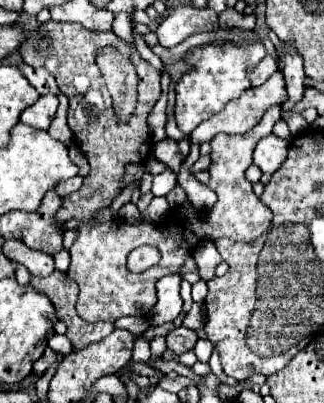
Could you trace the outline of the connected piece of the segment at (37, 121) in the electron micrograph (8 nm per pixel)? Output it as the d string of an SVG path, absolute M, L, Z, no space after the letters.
M43 95L43 97L39 97L37 103L33 103L31 107L27 107L21 113L19 121L25 125L31 125L31 127L37 127L37 129L49 129L51 121L55 119L57 105L59 105L59 101L55 95Z

